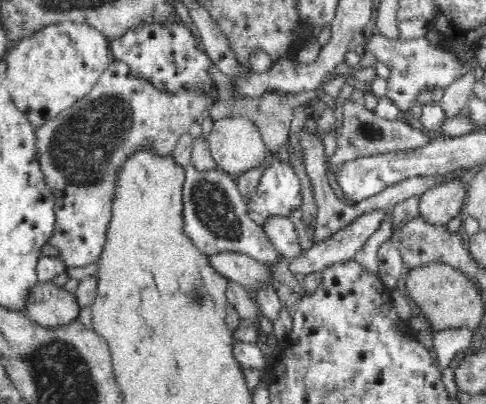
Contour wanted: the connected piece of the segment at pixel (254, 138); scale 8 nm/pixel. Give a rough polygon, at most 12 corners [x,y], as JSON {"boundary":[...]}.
{"boundary":[[241,114],[215,121],[208,142],[234,177],[271,158],[257,126]]}

